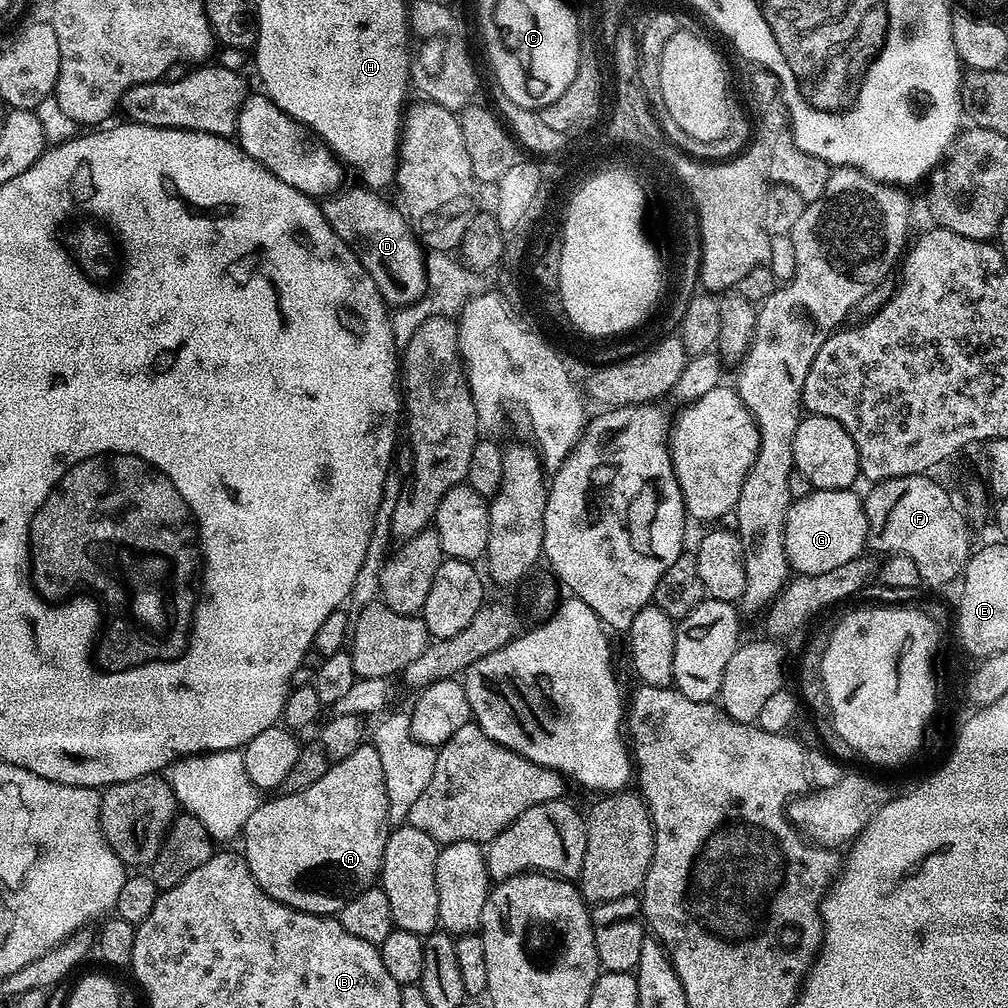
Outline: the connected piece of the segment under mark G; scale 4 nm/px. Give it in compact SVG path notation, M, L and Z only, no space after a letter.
M818 488L812 491L809 496L801 500L793 500L788 506L788 513L786 514L786 522L784 523L784 545L786 546L786 558L793 573L801 576L817 576L818 574L826 574L826 570L835 570L837 566L846 566L846 562L851 560L861 559L862 553L865 551L868 543L868 523L864 514L864 501L858 495L855 496L855 491L839 488L838 490L826 490L825 488Z

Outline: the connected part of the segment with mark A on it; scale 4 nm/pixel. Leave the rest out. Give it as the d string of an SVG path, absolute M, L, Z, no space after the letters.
M364 742L349 757L342 758L329 766L326 774L322 774L322 778L318 778L318 782L314 782L314 786L306 786L306 790L301 792L289 792L273 796L276 797L273 800L265 799L254 810L254 814L250 814L242 833L242 841L244 840L243 858L250 866L250 874L254 874L258 886L266 894L270 894L270 898L274 898L291 908L297 908L300 912L313 912L316 916L332 916L339 914L346 906L346 902L350 902L358 894L362 894L362 890L371 888L377 883L382 866L382 854L386 850L386 838L390 831L390 821L388 819L386 782L382 774L382 761L378 759L376 747L370 742Z

